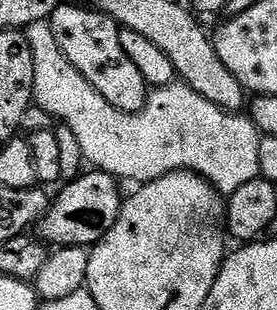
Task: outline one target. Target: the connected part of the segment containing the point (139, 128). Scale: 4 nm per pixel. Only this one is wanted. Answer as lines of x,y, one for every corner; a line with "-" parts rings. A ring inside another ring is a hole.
50,20
28,25
25,32
29,47
33,47
35,105
43,108
49,116
56,117
56,122
67,125
73,135
77,135
83,160
88,166
124,182
127,180
135,181
134,183
156,181
170,173
198,173
210,181
218,193
224,195
230,195
237,191
237,187
245,187
245,183
259,177
257,147
261,134
258,127
251,122
250,116
228,113
226,109
209,103
209,99
197,95
197,91
182,83
152,88
147,106
140,113
117,111
117,107
104,99
91,86
89,79
85,79
85,75
81,75
81,71
77,71
77,67
73,67
69,59
65,59
57,38
53,36

